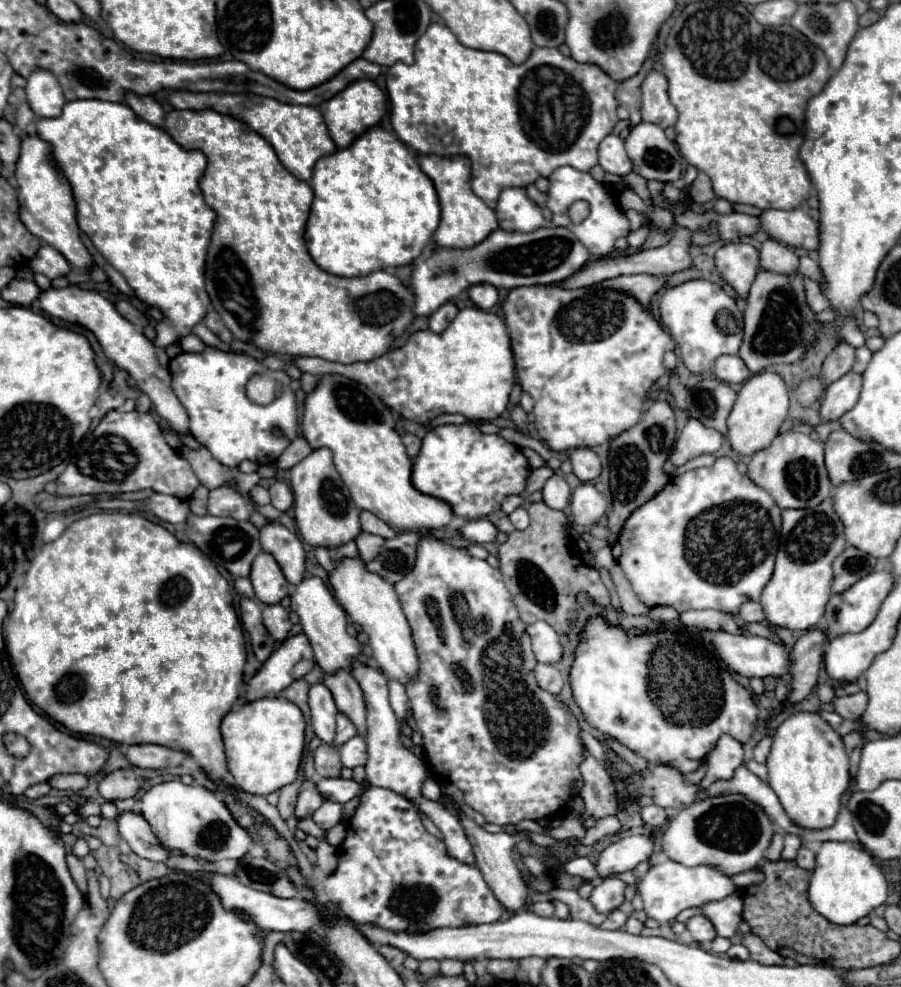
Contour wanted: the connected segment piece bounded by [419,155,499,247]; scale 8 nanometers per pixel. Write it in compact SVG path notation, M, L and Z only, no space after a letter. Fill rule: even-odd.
M419 155L419 161L421 169L433 181L441 205L441 223L433 235L439 247L473 247L473 243L481 243L489 231L499 227L495 211L489 209L487 203L471 191L471 165L467 157L443 159L437 155Z

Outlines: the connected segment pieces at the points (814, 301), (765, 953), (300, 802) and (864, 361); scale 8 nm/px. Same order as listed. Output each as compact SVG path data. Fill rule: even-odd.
M805 279L805 287L807 287L807 303L815 313L821 313L823 309L831 307L829 299L823 295L823 291L817 283L813 283L811 279Z
M737 933L741 945L745 945L751 953L751 959L757 961L757 963L763 963L763 965L783 965L787 963L785 957L781 957L777 951L771 951L757 935L753 933Z
M307 785L297 799L297 807L295 807L295 817L297 819L305 819L311 817L313 811L317 811L317 807L321 807L323 797L319 795L319 791L315 789L315 785Z
M861 347L861 349L857 349L857 357L855 357L853 371L857 371L857 373L863 373L863 371L865 371L865 367L869 365L869 361L871 361L871 351L869 351L867 347Z

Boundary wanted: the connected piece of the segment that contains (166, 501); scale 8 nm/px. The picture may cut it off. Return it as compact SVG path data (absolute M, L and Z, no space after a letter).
M153 493L147 499L147 509L155 517L159 517L161 521L167 521L167 523L185 523L191 513L187 501L171 497L171 495L161 495L161 493Z

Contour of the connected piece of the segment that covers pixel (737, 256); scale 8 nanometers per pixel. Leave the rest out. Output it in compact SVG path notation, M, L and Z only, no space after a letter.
M727 243L715 253L715 267L719 277L745 301L759 271L759 253L749 243Z

